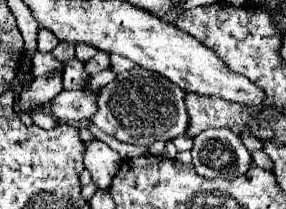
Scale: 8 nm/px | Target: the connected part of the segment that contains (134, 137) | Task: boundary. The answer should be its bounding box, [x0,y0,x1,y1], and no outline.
[90,67,188,147]

